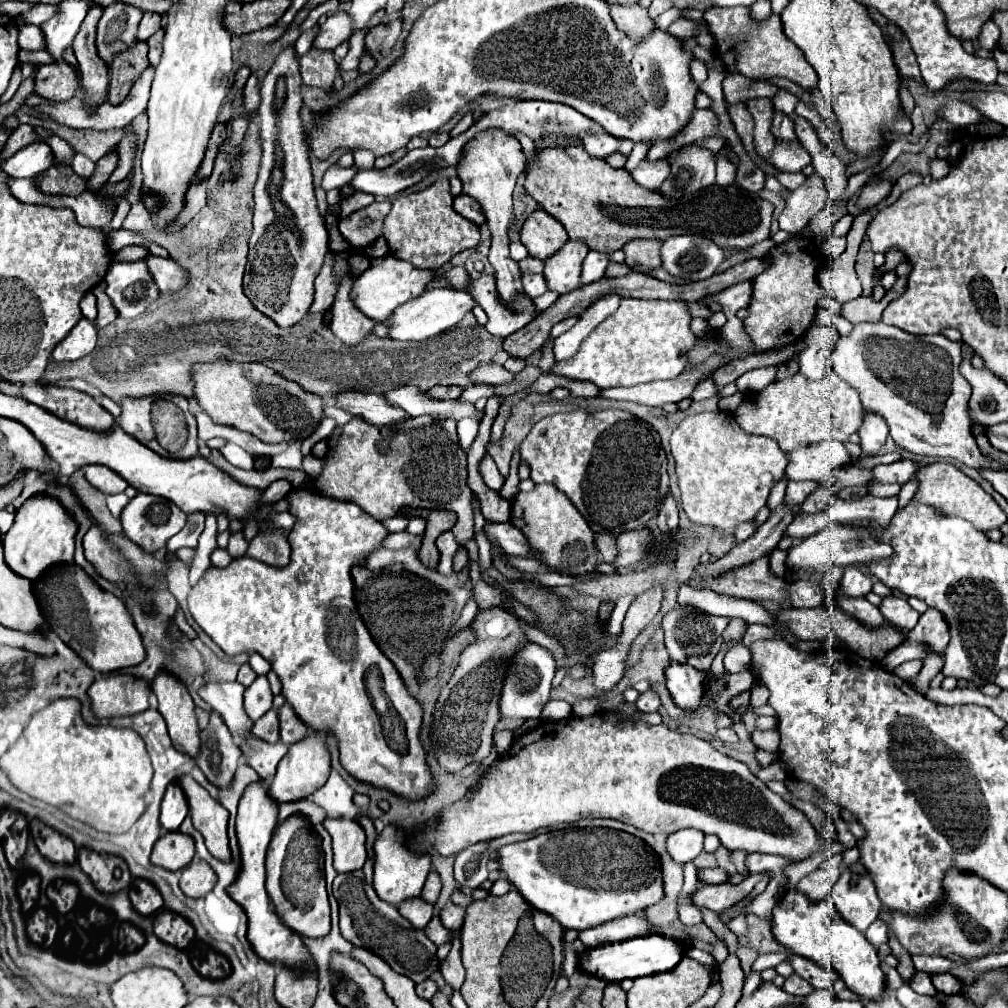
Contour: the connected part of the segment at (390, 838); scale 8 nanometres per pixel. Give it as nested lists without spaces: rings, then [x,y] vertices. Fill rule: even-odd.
[[[385,826],[381,838],[375,842],[375,860],[373,860],[373,888],[377,896],[393,906],[399,906],[403,900],[419,898],[425,878],[431,868],[431,856],[415,856],[405,848],[401,832],[395,826]]]

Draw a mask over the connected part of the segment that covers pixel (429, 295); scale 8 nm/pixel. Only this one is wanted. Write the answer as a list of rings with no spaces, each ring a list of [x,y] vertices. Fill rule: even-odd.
[[[431,288],[427,292],[423,292],[421,296],[409,300],[409,304],[403,304],[401,308],[397,308],[397,312],[393,312],[393,316],[389,316],[389,320],[383,320],[379,324],[387,324],[389,326],[389,338],[393,340],[427,340],[431,336],[441,334],[443,330],[455,326],[465,312],[471,312],[475,308],[475,300],[463,292],[463,290],[443,290],[443,288]]]

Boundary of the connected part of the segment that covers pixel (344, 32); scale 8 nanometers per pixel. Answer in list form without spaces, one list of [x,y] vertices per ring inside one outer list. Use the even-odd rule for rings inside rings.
[[[335,12],[327,18],[325,24],[321,24],[319,34],[313,40],[313,48],[317,50],[333,50],[343,40],[351,36],[351,22],[345,12]]]

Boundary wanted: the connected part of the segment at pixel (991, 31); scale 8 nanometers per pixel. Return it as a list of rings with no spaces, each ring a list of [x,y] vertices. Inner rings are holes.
[[[987,22],[983,26],[983,32],[979,36],[979,46],[987,48],[987,50],[995,50],[997,48],[997,40],[999,40],[999,30],[995,22]]]

